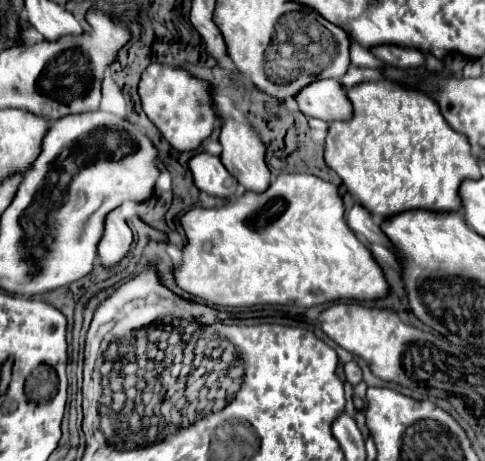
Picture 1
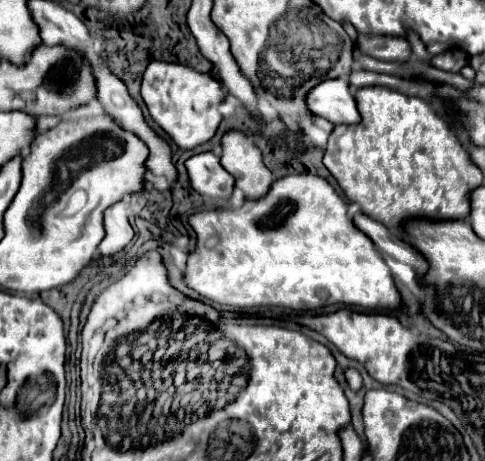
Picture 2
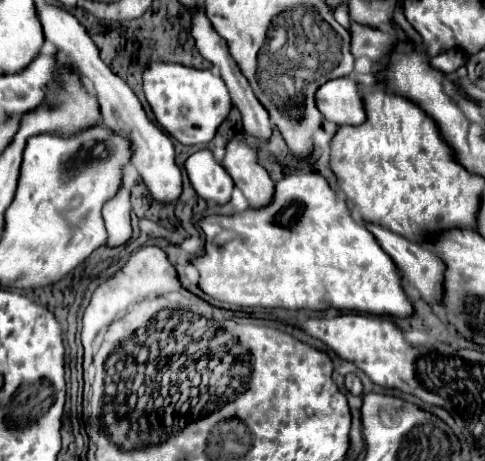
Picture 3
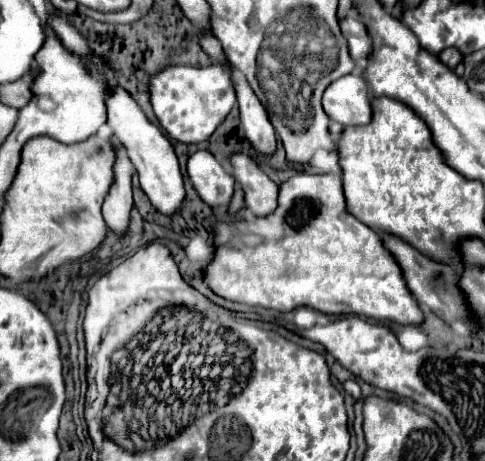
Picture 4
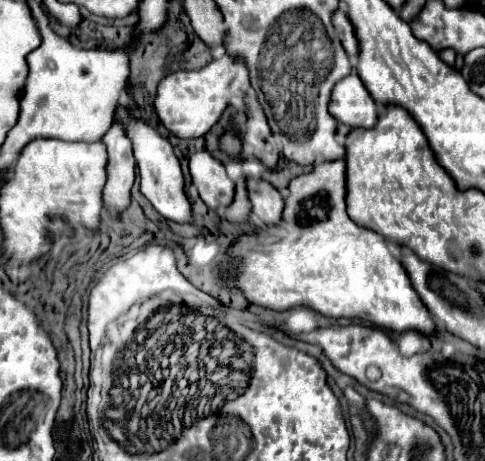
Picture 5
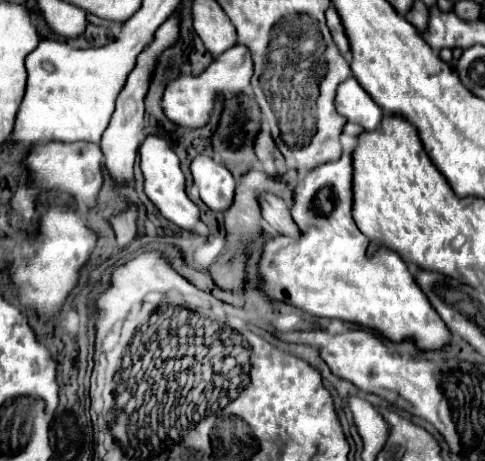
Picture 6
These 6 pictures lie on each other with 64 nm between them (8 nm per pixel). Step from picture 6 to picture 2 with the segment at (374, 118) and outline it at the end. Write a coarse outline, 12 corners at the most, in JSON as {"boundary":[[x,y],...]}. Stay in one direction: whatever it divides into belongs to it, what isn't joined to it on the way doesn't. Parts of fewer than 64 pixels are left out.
{"boundary":[[346,78],[324,80],[308,94],[316,116],[360,122]]}

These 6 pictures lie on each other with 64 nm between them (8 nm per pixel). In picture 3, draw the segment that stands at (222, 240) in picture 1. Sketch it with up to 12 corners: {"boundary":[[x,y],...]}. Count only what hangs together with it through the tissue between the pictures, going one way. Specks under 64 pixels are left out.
{"boundary":[[326,178],[206,216],[198,286],[236,306],[410,318]]}

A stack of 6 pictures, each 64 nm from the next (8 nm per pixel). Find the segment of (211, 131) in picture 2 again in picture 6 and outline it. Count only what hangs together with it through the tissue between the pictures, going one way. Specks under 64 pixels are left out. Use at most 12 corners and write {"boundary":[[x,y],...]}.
{"boundary":[[246,46],[230,48],[200,76],[168,82],[166,116],[204,126],[220,92],[250,86]]}

